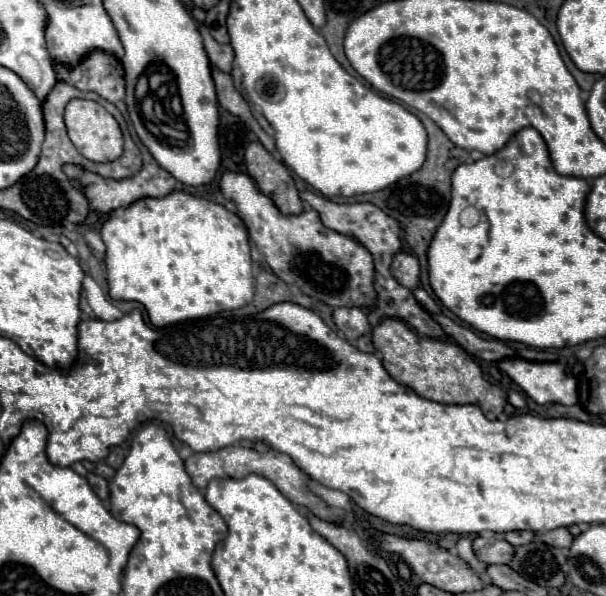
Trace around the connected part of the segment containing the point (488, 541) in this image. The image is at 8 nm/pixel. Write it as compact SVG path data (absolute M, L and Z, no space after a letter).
M477 535L473 539L473 551L483 563L509 563L513 545L497 535Z

